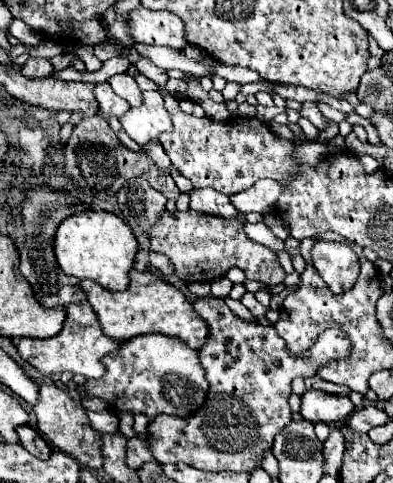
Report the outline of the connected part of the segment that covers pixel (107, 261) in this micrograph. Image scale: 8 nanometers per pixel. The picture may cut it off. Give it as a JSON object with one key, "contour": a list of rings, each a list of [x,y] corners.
{"contour":[[[86,210],[66,218],[58,226],[54,252],[64,274],[76,276],[80,280],[90,278],[108,290],[126,290],[130,284],[128,272],[132,270],[134,258],[138,254],[138,242],[130,226],[116,214]]]}

